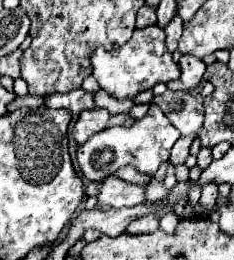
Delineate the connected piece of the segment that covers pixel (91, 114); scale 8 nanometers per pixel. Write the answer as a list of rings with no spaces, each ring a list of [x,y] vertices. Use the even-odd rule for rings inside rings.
[[[91,109],[91,111],[83,111],[73,127],[73,137],[79,145],[83,145],[91,135],[113,127],[113,125],[123,125],[123,127],[131,127],[135,123],[135,119],[131,115],[111,115],[107,109]]]

